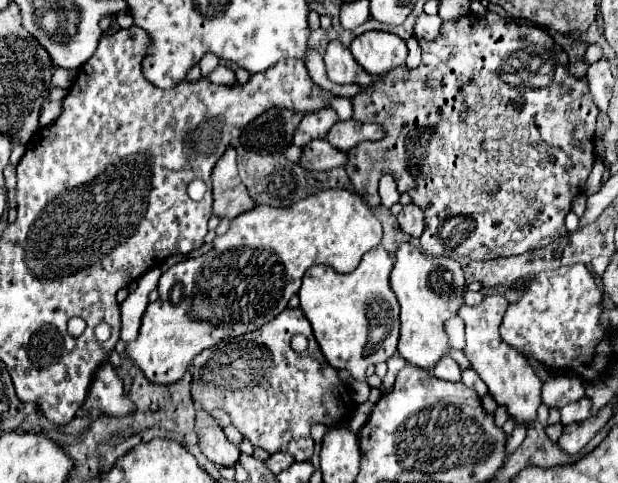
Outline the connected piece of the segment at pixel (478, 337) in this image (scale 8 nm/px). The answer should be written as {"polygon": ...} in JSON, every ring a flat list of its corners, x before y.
{"polygon":[[487,296,479,306,463,306,459,316,465,320,465,334,467,334,467,348,465,356,473,364,479,378,489,386,489,394,499,406,507,408,507,414,517,424,531,424,537,418,537,408,541,404,541,380,537,378,535,370,527,362,521,352,509,348,499,336,501,316,509,302,503,296]]}

